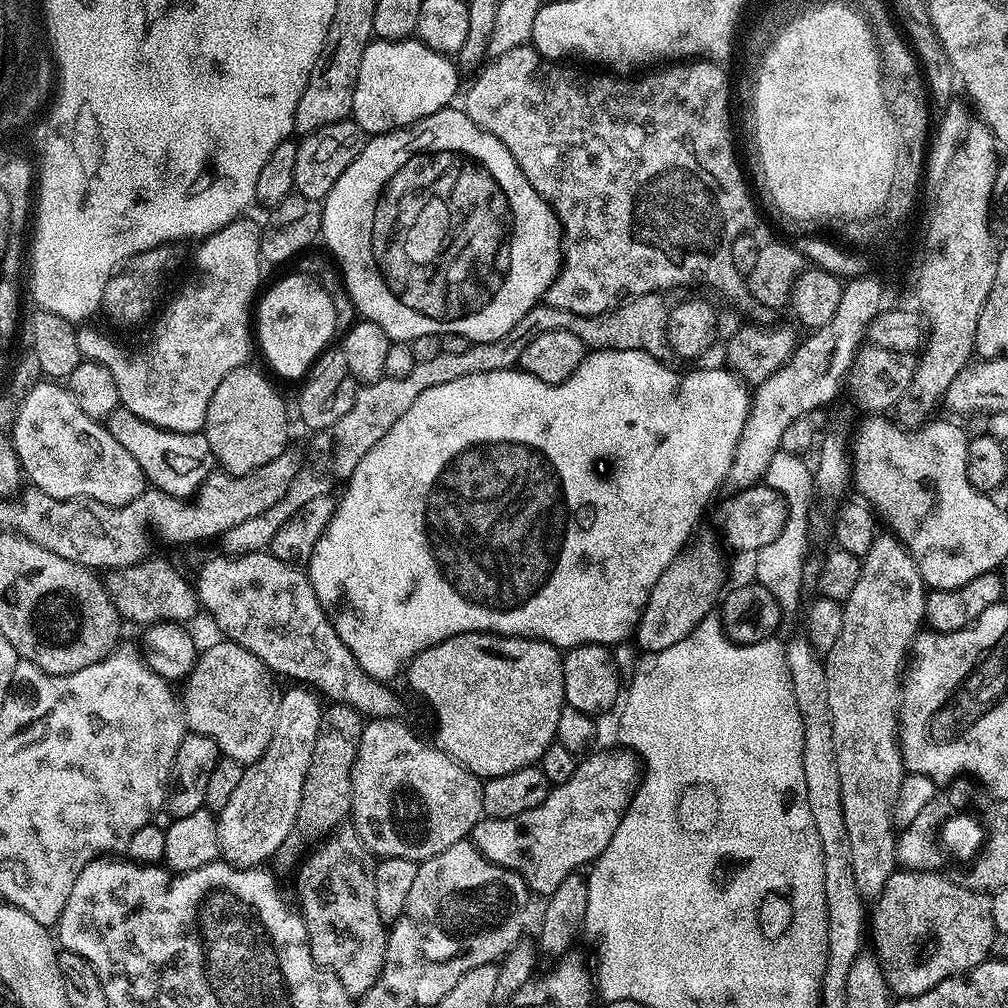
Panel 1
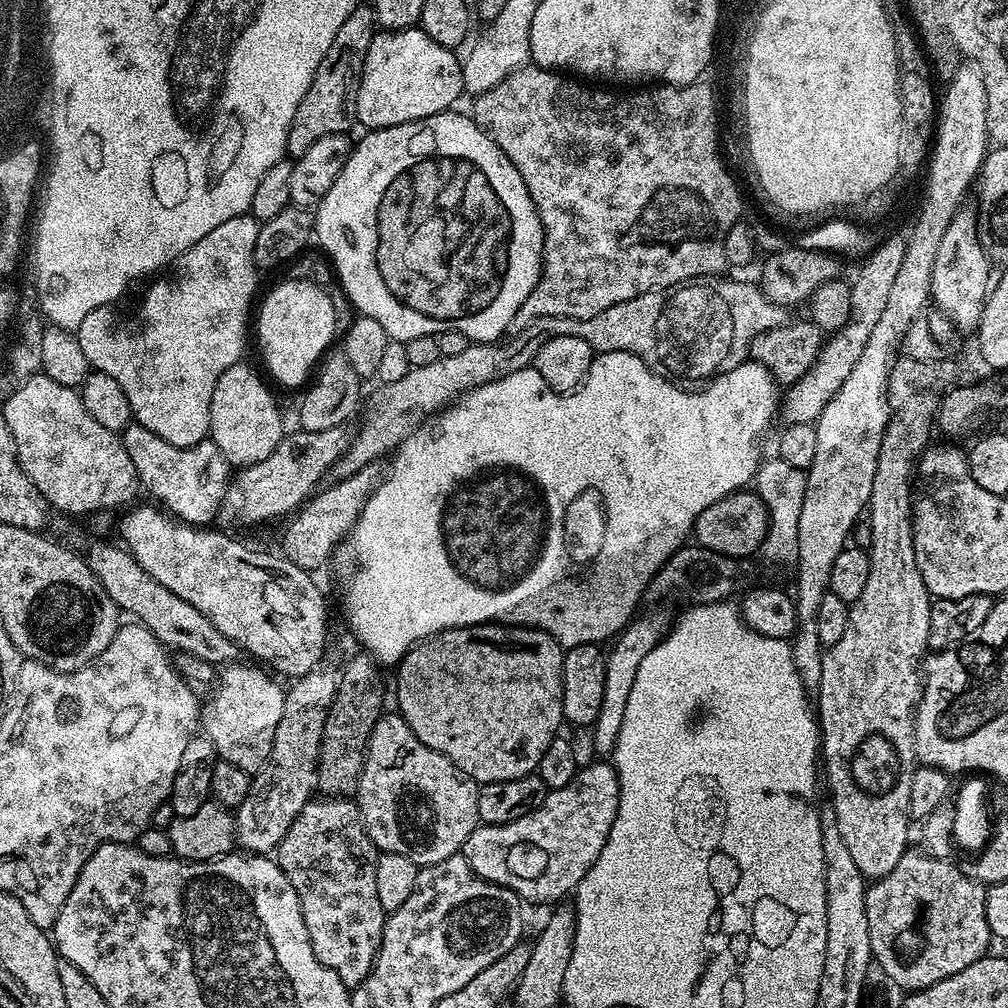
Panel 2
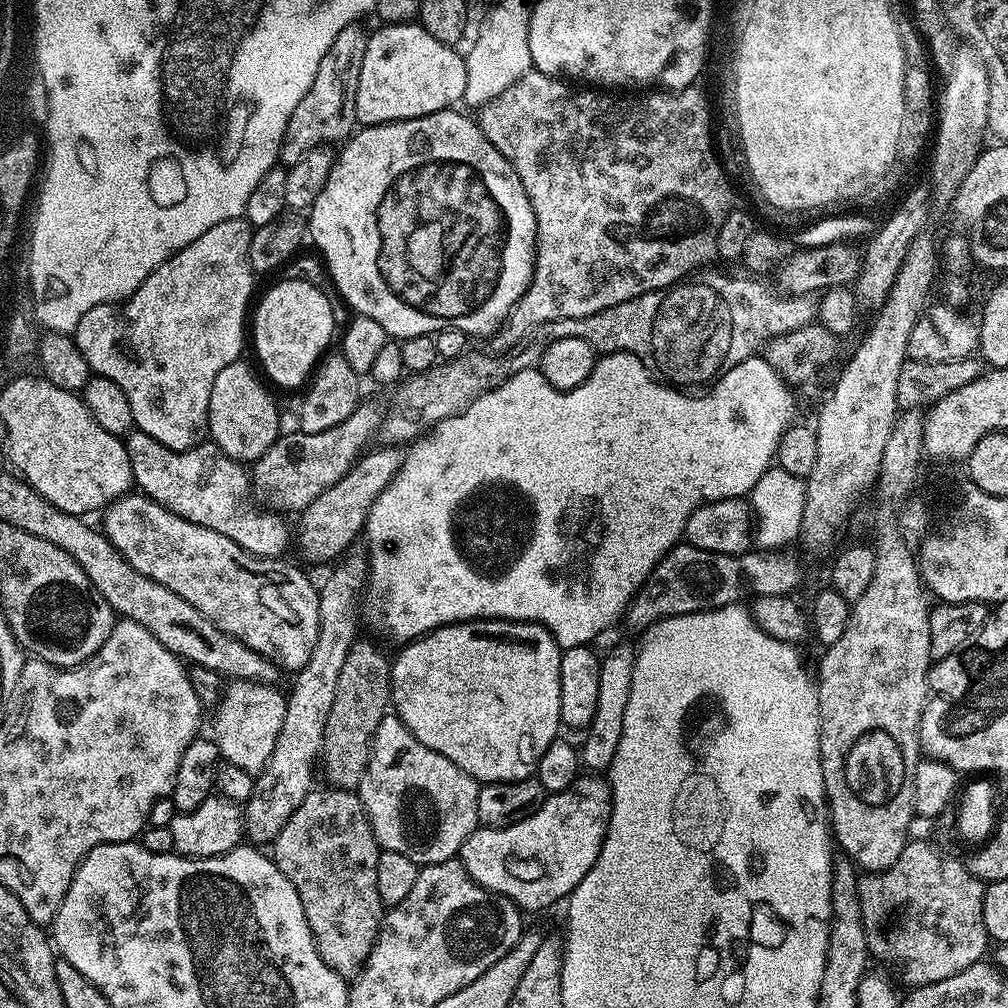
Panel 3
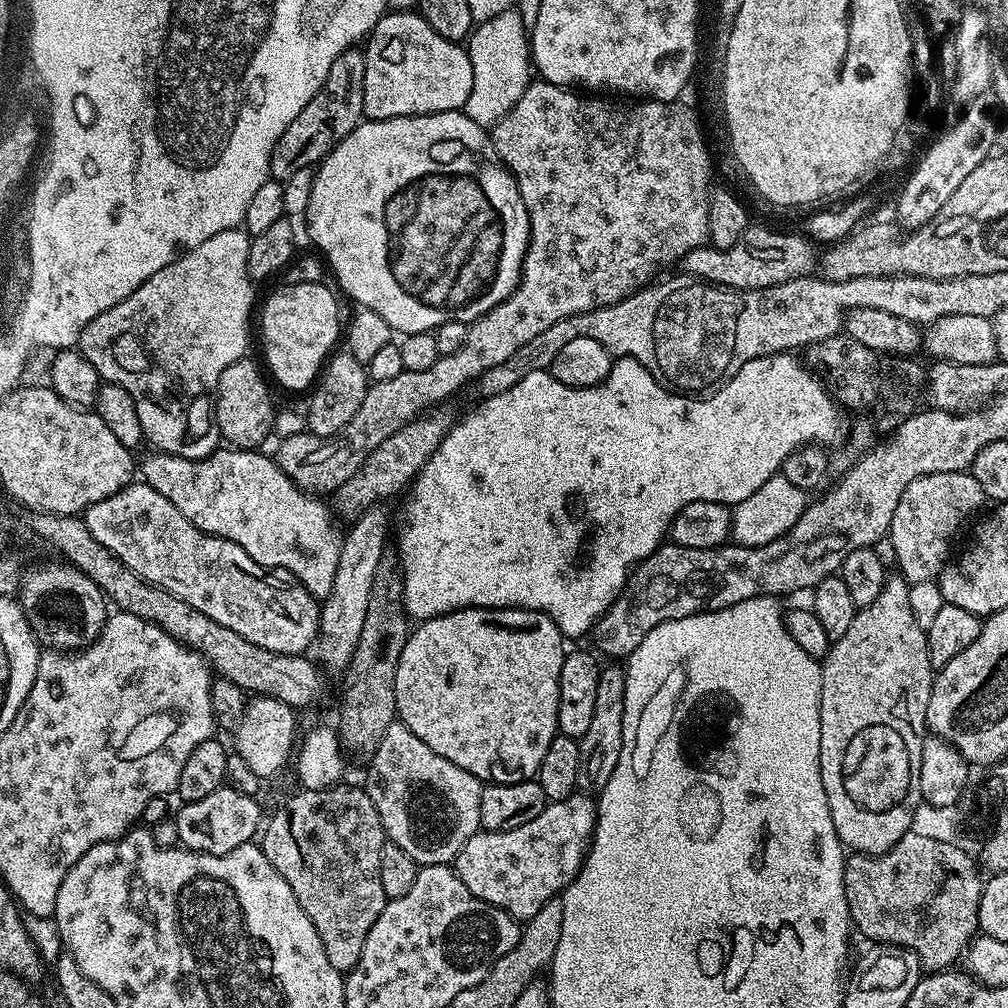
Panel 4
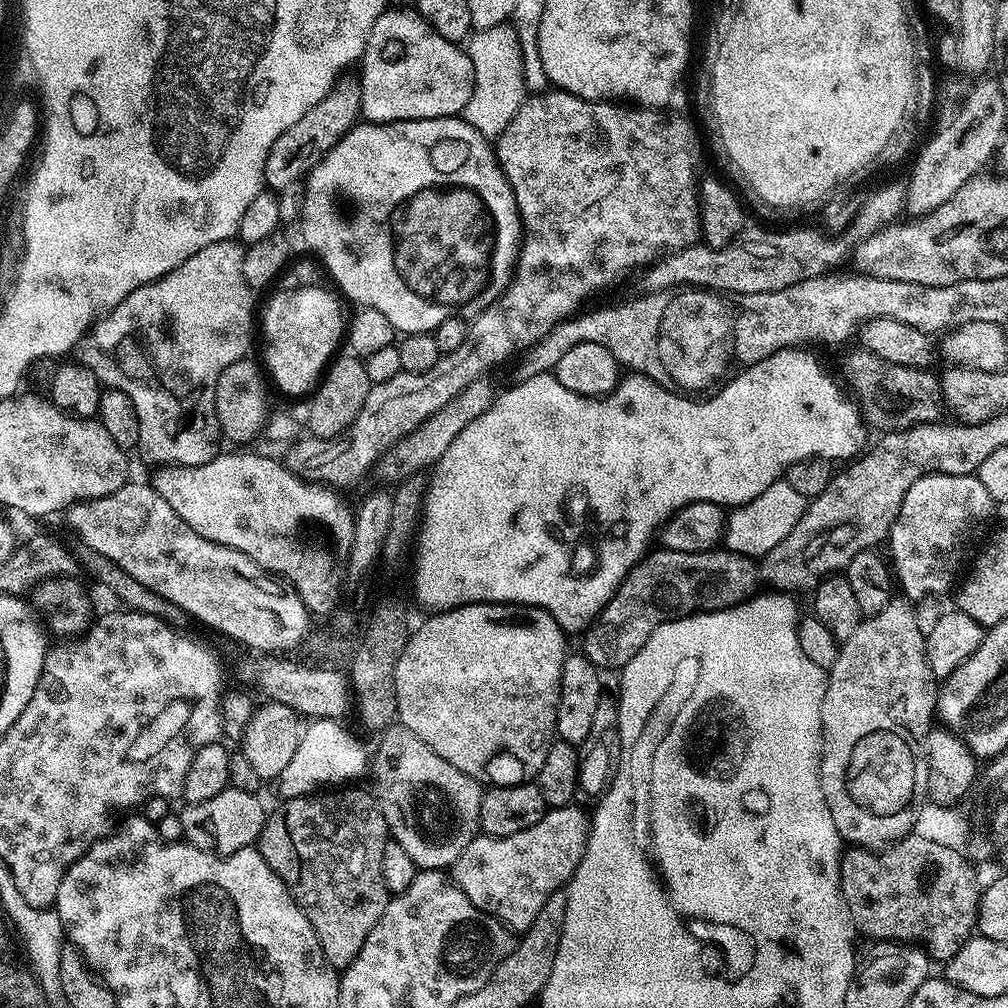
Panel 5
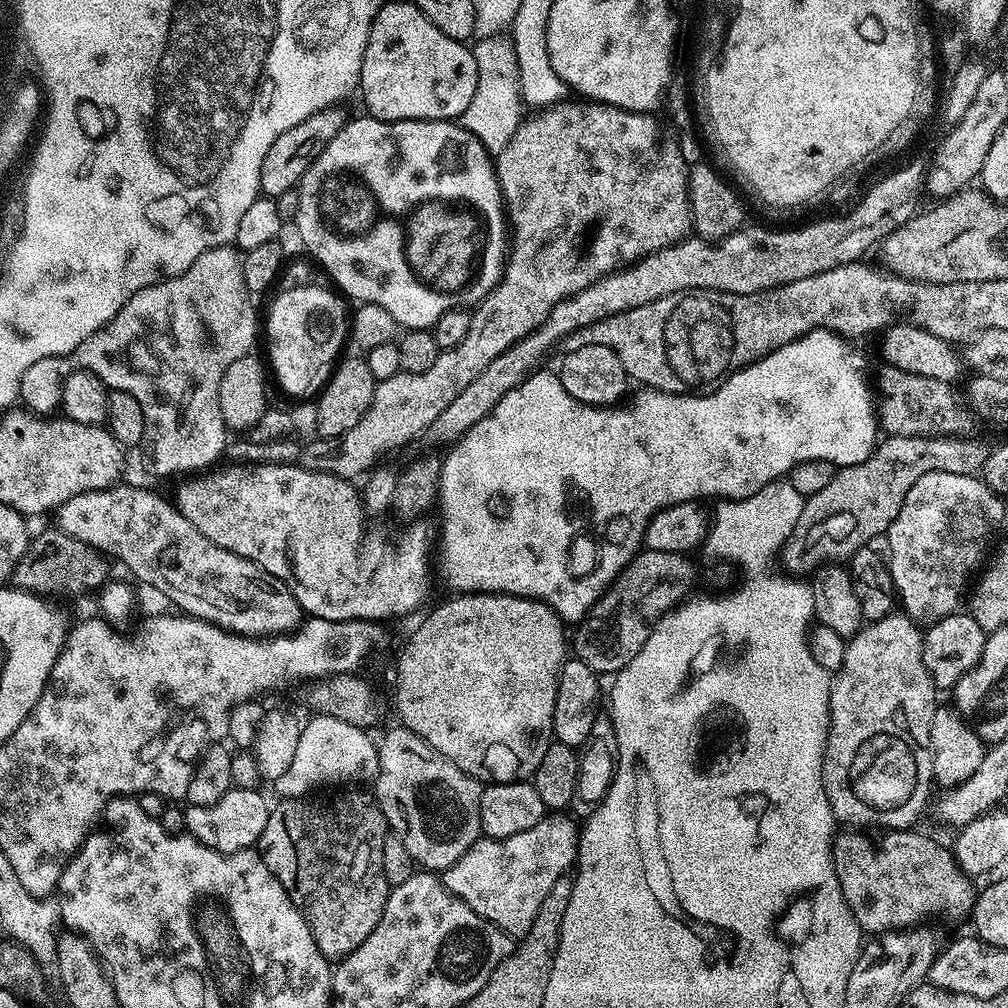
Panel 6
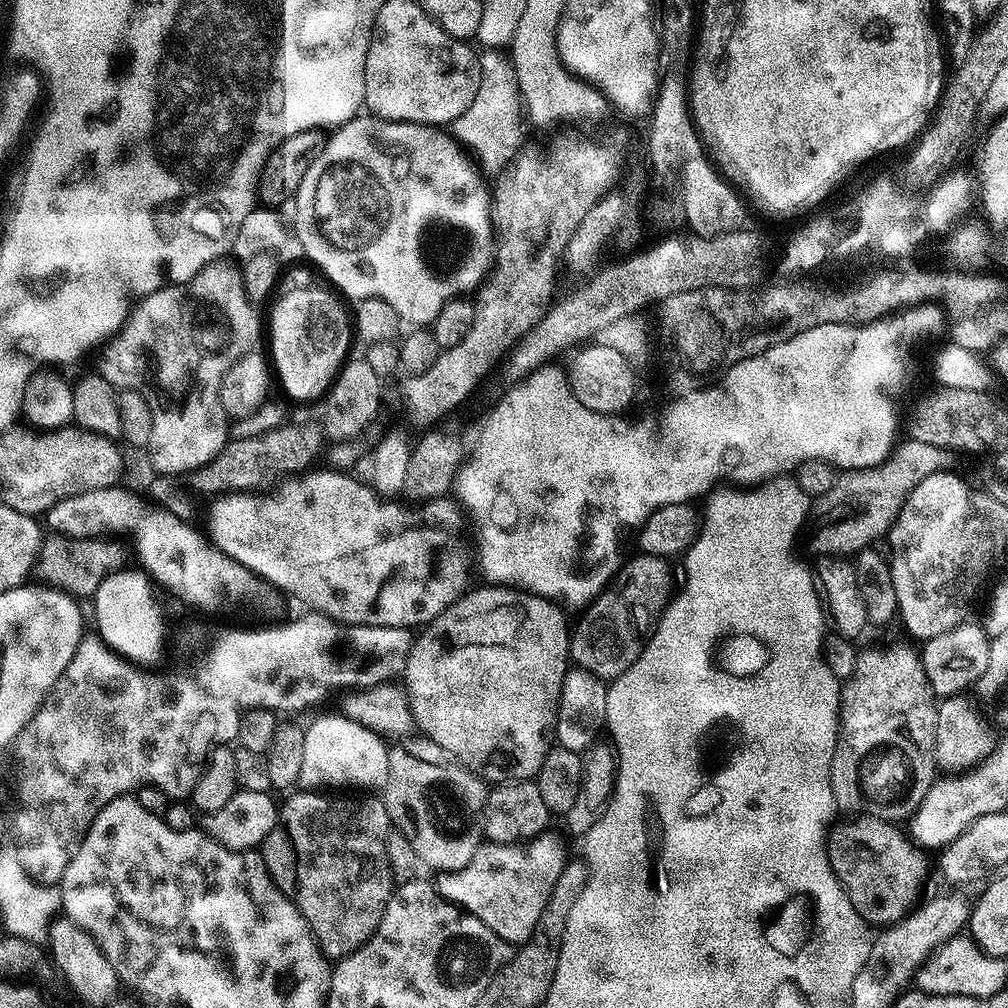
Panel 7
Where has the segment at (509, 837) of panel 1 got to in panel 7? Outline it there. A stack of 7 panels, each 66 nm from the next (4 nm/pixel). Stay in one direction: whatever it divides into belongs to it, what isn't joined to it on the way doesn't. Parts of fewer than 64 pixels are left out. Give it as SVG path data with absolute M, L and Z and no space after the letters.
M545 834L535 836L532 840L522 844L493 844L491 842L481 843L474 858L466 862L453 872L441 872L435 877L436 891L455 904L463 908L474 918L481 920L498 938L502 938L507 944L519 946L525 944L534 934L534 926L538 926L538 918L542 918L542 910L546 910L546 902L550 902L550 890L554 890L554 882L558 882L558 874L562 874L566 863L564 846L556 836Z

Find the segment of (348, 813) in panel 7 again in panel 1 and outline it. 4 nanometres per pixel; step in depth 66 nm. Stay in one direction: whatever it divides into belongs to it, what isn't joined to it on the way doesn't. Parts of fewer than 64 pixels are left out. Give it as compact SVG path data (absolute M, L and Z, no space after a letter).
M351 826L337 827L321 840L324 841L301 862L300 869L296 872L296 896L300 899L298 911L304 918L310 954L316 965L334 974L334 978L342 982L342 990L346 990L348 996L358 998L366 994L366 990L370 990L374 982L378 982L388 945L386 921L378 914L378 906L374 906L374 870L377 857L369 852L362 838Z

